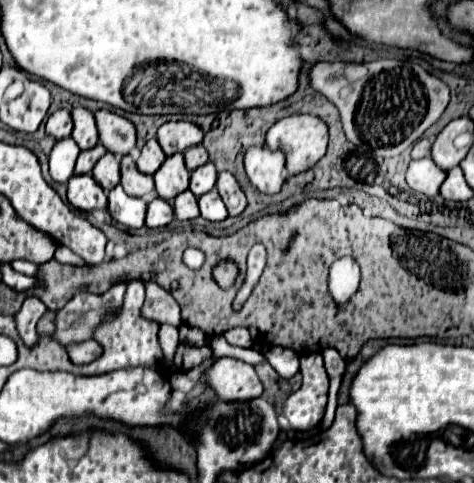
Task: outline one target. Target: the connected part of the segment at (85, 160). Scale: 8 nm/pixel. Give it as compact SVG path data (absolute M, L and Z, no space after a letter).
M99 144L97 148L91 148L91 150L83 150L77 158L77 166L75 166L75 174L91 174L93 166L97 164L97 160L105 154L107 150Z

